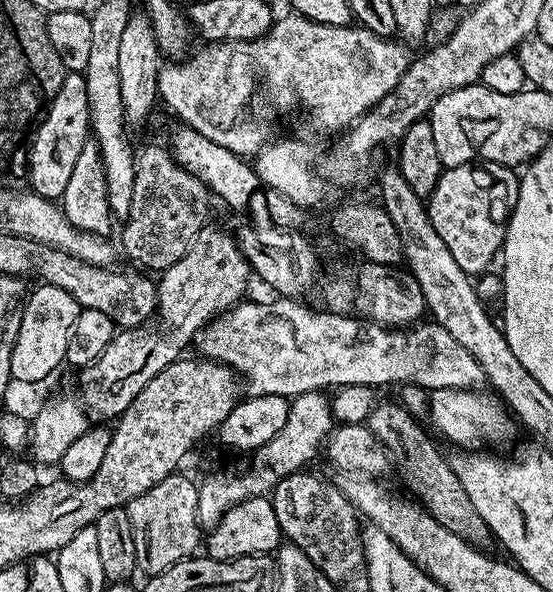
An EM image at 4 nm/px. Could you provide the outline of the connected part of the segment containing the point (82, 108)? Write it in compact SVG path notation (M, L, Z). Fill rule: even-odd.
M66 73L63 84L55 92L55 96L48 99L45 112L41 127L31 134L31 141L27 146L28 189L44 198L60 200L63 192L67 192L71 171L75 169L75 159L91 134L89 97L84 73Z

